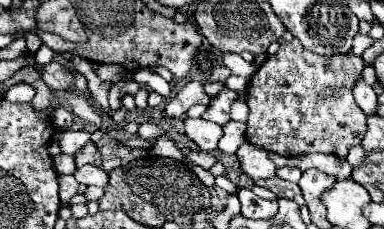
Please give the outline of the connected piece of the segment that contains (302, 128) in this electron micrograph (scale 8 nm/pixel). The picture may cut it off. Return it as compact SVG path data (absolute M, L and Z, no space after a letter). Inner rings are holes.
M299 40L281 42L277 54L269 56L247 84L247 142L281 156L333 154L347 158L351 146L361 144L367 130L367 116L353 100L353 84L363 68L363 58L353 54L315 56L303 50Z

